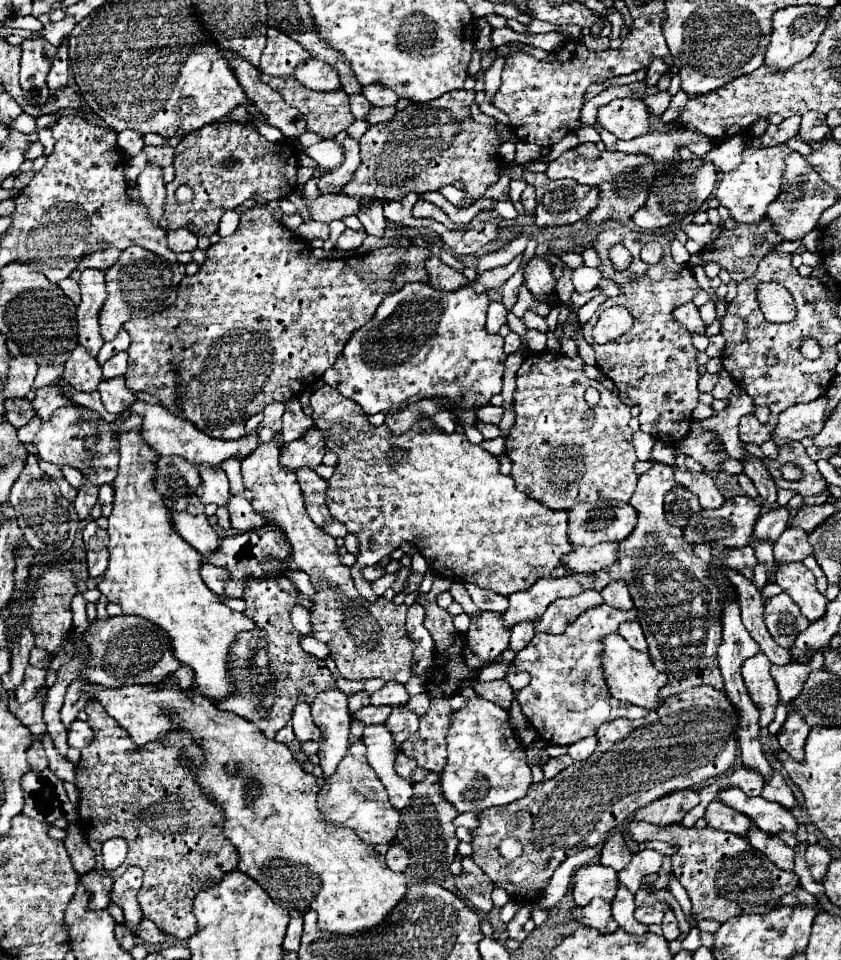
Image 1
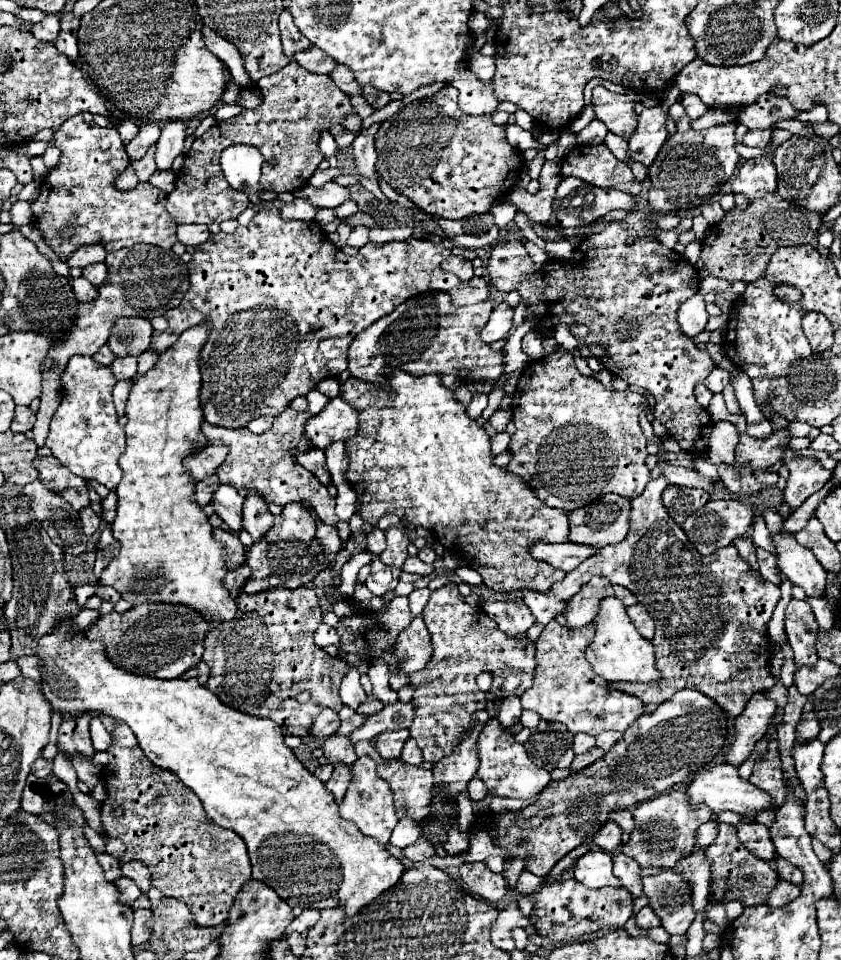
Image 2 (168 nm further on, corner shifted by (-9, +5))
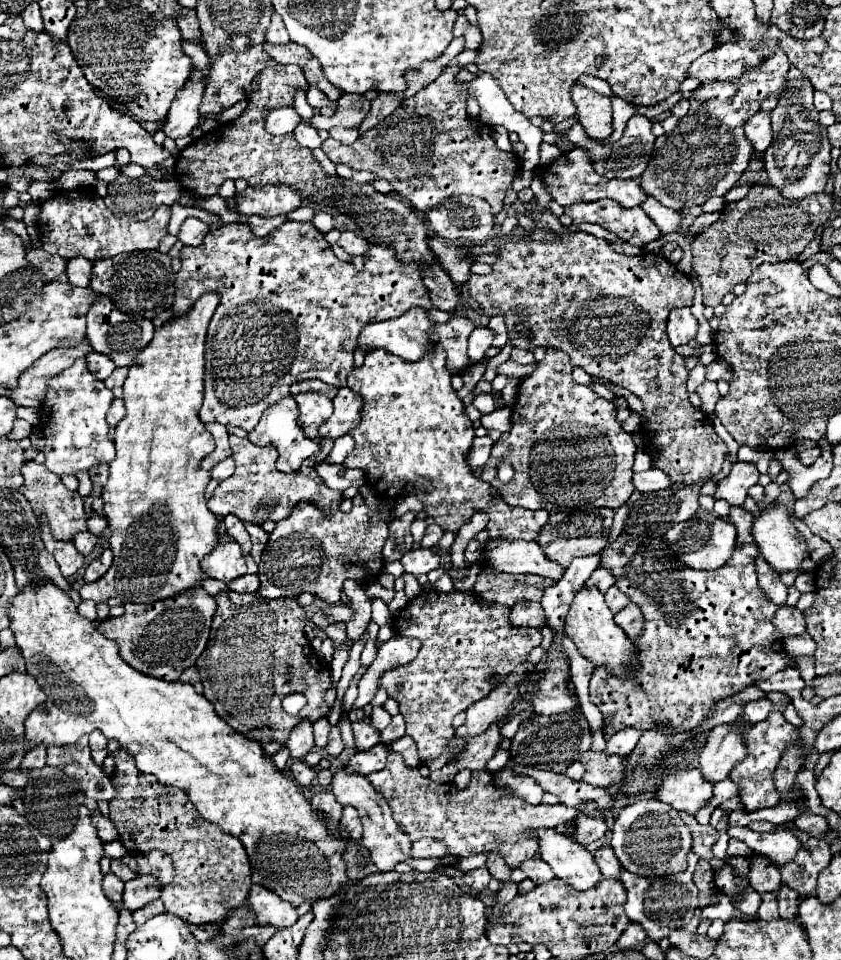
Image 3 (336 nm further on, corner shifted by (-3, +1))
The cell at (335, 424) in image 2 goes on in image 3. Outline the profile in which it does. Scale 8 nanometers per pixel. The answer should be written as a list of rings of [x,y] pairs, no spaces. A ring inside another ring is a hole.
[[[341,387],[333,399],[333,405],[333,415],[319,427],[319,435],[325,439],[337,439],[341,435],[347,435],[353,427],[359,425],[363,397],[359,393],[353,393],[349,387]]]

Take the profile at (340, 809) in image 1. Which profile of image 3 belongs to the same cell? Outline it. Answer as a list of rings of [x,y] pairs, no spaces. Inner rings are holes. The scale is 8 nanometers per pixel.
[[[343,807],[343,815],[341,815],[341,835],[349,837],[349,839],[361,839],[361,819],[357,815],[357,809],[353,807]]]

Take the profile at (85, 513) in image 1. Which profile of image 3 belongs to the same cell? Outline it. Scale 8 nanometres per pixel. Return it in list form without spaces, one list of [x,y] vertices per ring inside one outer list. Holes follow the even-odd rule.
[[[83,531],[83,533],[79,533],[79,535],[75,537],[73,543],[75,543],[77,551],[79,551],[83,557],[87,557],[87,555],[93,551],[93,547],[95,547],[97,537],[95,537],[93,533],[89,533],[89,531]]]

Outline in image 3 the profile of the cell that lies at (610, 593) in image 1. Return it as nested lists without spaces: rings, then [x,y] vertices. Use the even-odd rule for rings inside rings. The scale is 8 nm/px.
[[[611,587],[611,589],[605,593],[605,603],[607,603],[607,607],[609,607],[613,613],[619,613],[619,611],[629,603],[629,599],[627,599],[627,595],[623,595],[617,587]]]

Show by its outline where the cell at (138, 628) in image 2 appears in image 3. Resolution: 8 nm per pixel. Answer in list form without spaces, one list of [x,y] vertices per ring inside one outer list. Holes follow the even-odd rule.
[[[201,587],[193,589],[193,593],[177,593],[177,597],[145,605],[139,613],[133,613],[133,603],[125,603],[125,613],[117,619],[109,617],[101,621],[99,631],[119,643],[121,657],[133,669],[163,681],[177,681],[185,669],[195,665],[205,649],[215,609],[215,597]]]

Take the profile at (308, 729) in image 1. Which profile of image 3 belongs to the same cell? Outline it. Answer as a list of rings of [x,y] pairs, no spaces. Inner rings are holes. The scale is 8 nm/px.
[[[339,769],[333,775],[331,789],[333,789],[333,793],[335,793],[335,797],[341,805],[353,805],[361,813],[361,821],[363,821],[361,843],[371,851],[371,859],[373,859],[373,863],[377,865],[379,871],[393,871],[393,867],[401,861],[409,863],[411,869],[415,869],[419,873],[431,873],[431,871],[439,871],[439,869],[445,867],[445,863],[441,859],[435,859],[435,857],[433,859],[413,859],[411,857],[409,837],[399,831],[399,825],[393,821],[387,801],[381,797],[381,793],[377,793],[373,789],[373,785],[369,783],[367,777],[357,775],[357,773],[349,775],[349,773],[345,773],[345,769]]]

